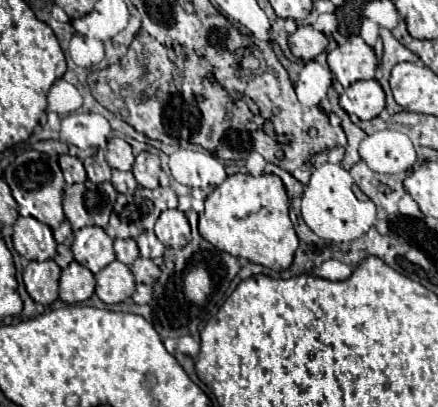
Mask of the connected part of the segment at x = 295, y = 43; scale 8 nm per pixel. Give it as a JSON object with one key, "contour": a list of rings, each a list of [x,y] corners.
{"contour":[[[298,26],[298,30],[294,34],[290,34],[288,44],[296,58],[314,60],[320,52],[326,50],[328,38],[322,32],[314,30],[312,26]]]}

